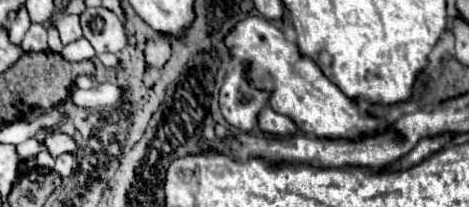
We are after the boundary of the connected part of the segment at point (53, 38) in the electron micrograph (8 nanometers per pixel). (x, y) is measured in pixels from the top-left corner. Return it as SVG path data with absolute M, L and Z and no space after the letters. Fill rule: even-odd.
M51 23L48 28L48 47L50 50L61 53L63 50L63 44L60 41L58 31L56 30L55 24Z

